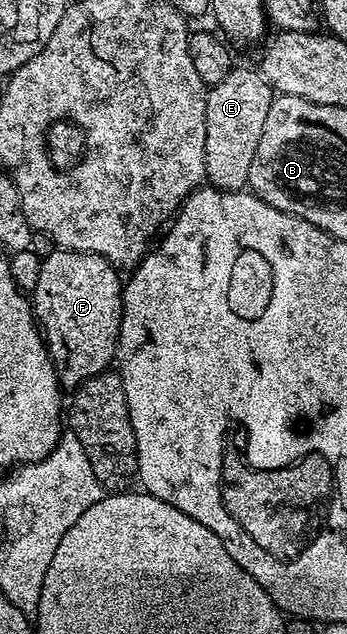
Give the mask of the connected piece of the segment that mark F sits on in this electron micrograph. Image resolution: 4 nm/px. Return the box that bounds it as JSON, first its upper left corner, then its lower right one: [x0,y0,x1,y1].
[32,248,124,390]

